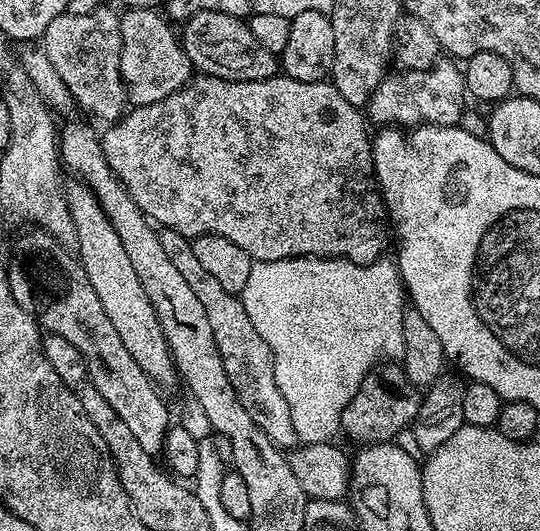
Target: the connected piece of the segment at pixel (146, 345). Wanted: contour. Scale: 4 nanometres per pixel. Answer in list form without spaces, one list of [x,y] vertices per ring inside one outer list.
[[[83,183],[68,185],[64,191],[68,201],[70,219],[74,223],[75,252],[82,268],[86,271],[86,279],[90,279],[90,287],[98,294],[102,303],[102,311],[106,311],[106,319],[114,323],[114,331],[118,331],[118,339],[122,339],[126,351],[134,355],[138,367],[146,376],[151,377],[157,386],[165,387],[172,380],[177,380],[178,372],[172,352],[168,349],[168,340],[158,321],[158,315],[142,291],[142,283],[138,279],[138,271],[130,264],[126,250],[122,247],[122,239],[118,239],[118,231],[114,231],[114,223],[102,211],[98,199],[92,190]]]

